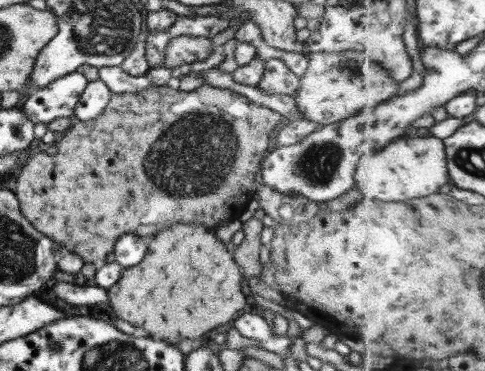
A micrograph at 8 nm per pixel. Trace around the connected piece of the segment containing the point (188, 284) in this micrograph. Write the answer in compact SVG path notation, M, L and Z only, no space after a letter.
M194 223L171 224L153 235L143 261L123 268L117 283L106 289L113 315L172 345L239 317L250 303L245 278L229 253L229 245L225 249L215 237L213 229Z

